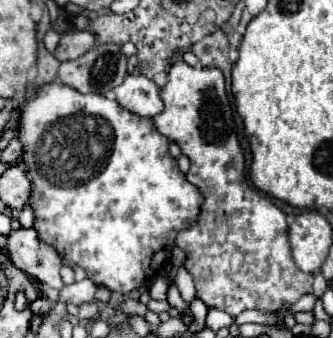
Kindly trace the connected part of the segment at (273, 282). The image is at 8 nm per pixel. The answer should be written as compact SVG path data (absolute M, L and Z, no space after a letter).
M182 60L174 62L168 70L166 84L160 88L160 98L164 102L164 110L154 116L152 122L162 136L166 136L170 142L176 142L182 148L182 154L190 158L190 172L186 178L200 190L204 198L196 222L180 230L176 236L176 246L186 252L184 268L194 278L196 296L202 298L208 308L220 308L236 318L246 308L272 312L278 310L282 304L294 304L300 296L312 292L314 274L302 272L292 260L284 212L258 190L252 190L246 184L244 150L236 136L234 114L226 94L222 70L194 68Z

